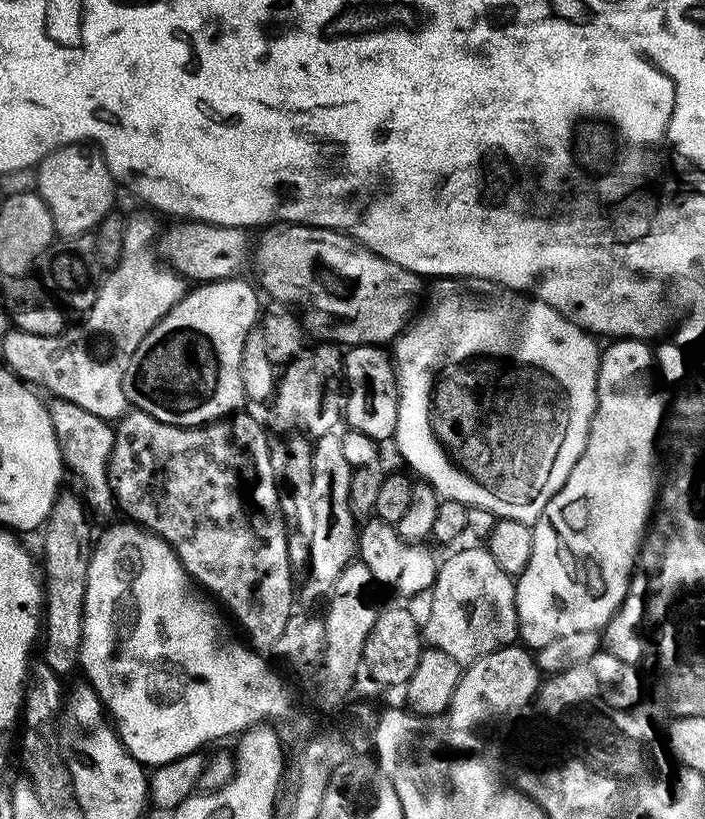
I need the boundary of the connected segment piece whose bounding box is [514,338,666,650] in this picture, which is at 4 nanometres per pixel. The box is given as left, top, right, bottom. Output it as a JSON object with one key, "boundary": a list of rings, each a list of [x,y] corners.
{"boundary":[[[616,338],[611,341],[612,344],[606,347],[600,353],[600,373],[596,383],[596,413],[590,426],[590,434],[586,442],[586,450],[582,450],[582,458],[574,462],[574,470],[570,470],[570,478],[546,502],[542,514],[531,525],[532,529],[532,549],[530,550],[529,561],[526,562],[519,576],[514,580],[514,624],[520,627],[520,636],[525,640],[523,643],[529,649],[535,650],[546,646],[555,640],[567,640],[576,638],[579,632],[584,632],[587,628],[603,625],[604,621],[625,603],[624,595],[627,597],[630,592],[630,577],[638,564],[640,554],[640,545],[646,535],[646,529],[650,524],[650,513],[658,500],[658,472],[656,476],[656,435],[661,435],[662,425],[666,420],[666,404],[663,399],[656,397],[656,392],[652,389],[652,380],[654,384],[654,352],[651,347],[647,348],[645,341],[640,338]]]}

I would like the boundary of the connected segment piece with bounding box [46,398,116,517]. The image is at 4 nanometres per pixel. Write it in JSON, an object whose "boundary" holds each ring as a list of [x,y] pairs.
{"boundary":[[[52,398],[47,401],[46,407],[50,422],[54,422],[54,434],[58,438],[60,452],[64,455],[65,469],[71,475],[72,472],[76,475],[85,505],[93,517],[110,515],[114,512],[114,497],[108,481],[108,463],[114,450],[115,427],[98,414],[84,410],[82,406],[74,406],[74,402]]]}

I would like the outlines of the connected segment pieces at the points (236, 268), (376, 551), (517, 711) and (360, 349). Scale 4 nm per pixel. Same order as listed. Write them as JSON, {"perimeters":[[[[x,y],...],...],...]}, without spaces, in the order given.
{"perimeters":[[[[188,220],[187,222],[172,222],[169,228],[163,229],[158,240],[158,248],[163,259],[172,265],[187,281],[207,282],[210,280],[235,280],[243,277],[244,267],[250,264],[250,236],[243,228],[231,228],[221,224],[206,224],[202,220]]],[[[372,518],[367,521],[368,524],[359,529],[358,532],[358,560],[359,563],[366,565],[370,570],[373,581],[377,585],[385,584],[388,588],[393,588],[396,592],[401,592],[404,596],[416,596],[419,592],[427,593],[432,587],[432,583],[436,581],[436,570],[438,560],[432,557],[432,552],[420,542],[402,542],[400,535],[391,524],[385,524],[383,521]]],[[[508,647],[495,648],[490,654],[478,658],[461,671],[450,709],[451,719],[455,723],[461,726],[477,726],[476,724],[488,724],[491,720],[508,720],[511,716],[522,715],[524,707],[527,704],[529,707],[530,702],[535,701],[542,683],[541,673],[523,647]]],[[[374,344],[349,347],[342,356],[342,384],[346,389],[342,420],[351,431],[366,434],[377,442],[388,440],[397,433],[396,374],[389,353],[383,347]]]]}

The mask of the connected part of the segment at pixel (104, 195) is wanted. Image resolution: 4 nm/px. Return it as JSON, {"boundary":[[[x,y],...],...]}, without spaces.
{"boundary":[[[84,142],[64,144],[61,148],[54,149],[49,156],[45,156],[39,164],[35,165],[34,171],[36,173],[35,191],[39,192],[40,197],[46,202],[54,226],[61,237],[71,238],[91,233],[99,228],[101,222],[113,211],[112,203],[116,200],[118,184],[112,179],[112,171],[108,169],[108,163],[95,147]]]}

